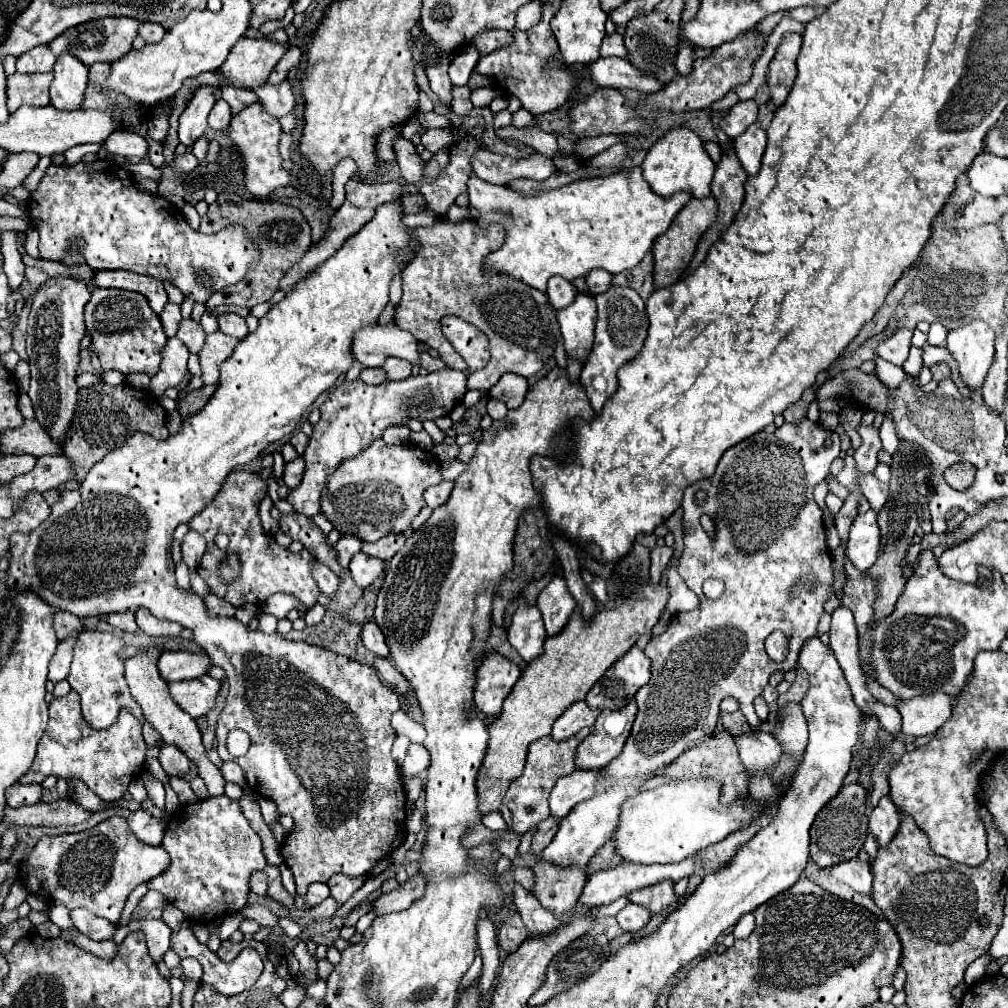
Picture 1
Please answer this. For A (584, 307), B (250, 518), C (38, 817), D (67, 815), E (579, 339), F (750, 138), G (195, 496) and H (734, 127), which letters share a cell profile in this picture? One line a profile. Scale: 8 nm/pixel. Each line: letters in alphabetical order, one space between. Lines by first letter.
A E
B
C D
F
G
H

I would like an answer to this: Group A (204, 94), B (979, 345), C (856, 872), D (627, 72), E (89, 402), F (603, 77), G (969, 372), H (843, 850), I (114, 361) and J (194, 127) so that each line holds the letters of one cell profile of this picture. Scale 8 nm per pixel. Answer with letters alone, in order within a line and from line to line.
A J
B G
C
D F
E
H
I

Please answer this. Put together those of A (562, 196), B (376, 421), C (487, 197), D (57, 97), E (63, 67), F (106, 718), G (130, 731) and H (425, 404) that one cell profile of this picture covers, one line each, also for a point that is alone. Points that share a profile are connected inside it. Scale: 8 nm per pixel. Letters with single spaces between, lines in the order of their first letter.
A C
B H
D E
F
G

